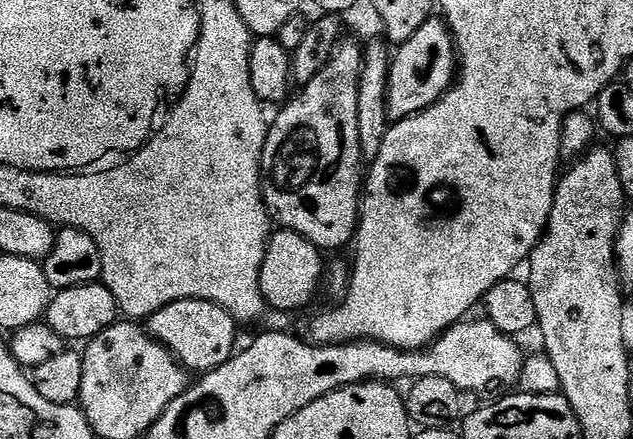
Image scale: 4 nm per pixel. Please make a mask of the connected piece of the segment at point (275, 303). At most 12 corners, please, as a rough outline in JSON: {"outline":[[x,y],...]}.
{"outline":[[270,233],[261,291],[273,310],[301,310],[323,286],[322,251]]}

